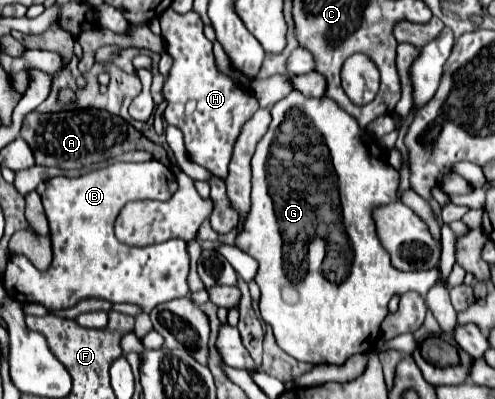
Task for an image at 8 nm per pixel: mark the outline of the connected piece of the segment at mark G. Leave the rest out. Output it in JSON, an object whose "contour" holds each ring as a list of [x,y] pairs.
{"contour":[[[313,98],[313,100],[309,100],[309,108],[305,104],[303,110],[271,110],[271,118],[273,118],[271,126],[269,126],[267,134],[263,136],[263,140],[257,144],[257,150],[255,150],[253,160],[251,160],[251,168],[253,168],[251,210],[243,222],[243,230],[237,234],[235,246],[241,248],[243,252],[251,254],[259,262],[259,270],[255,276],[255,282],[259,284],[259,290],[261,290],[259,310],[261,310],[263,322],[271,326],[279,348],[285,350],[289,356],[297,358],[299,362],[345,364],[345,360],[351,358],[353,354],[369,352],[371,348],[375,348],[375,344],[379,340],[379,326],[387,316],[389,300],[395,294],[401,296],[401,294],[411,292],[411,290],[425,296],[427,290],[437,280],[437,270],[401,271],[391,266],[389,254],[385,252],[379,238],[375,236],[375,222],[371,218],[371,212],[373,212],[371,208],[397,200],[395,190],[399,188],[399,172],[391,164],[387,164],[383,148],[379,148],[379,144],[374,142],[372,136],[359,128],[359,124],[353,116],[349,116],[345,110],[341,110],[331,98]]]}

